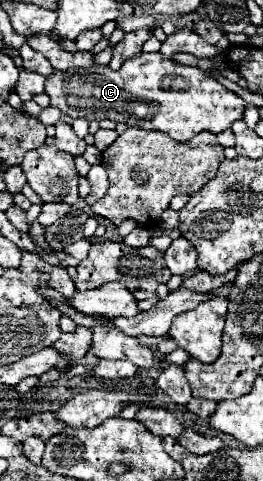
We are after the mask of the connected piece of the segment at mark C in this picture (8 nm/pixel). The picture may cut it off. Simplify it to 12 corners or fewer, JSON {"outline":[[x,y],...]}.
{"outline":[[160,53],[54,71],[50,105],[188,141],[246,101]]}

